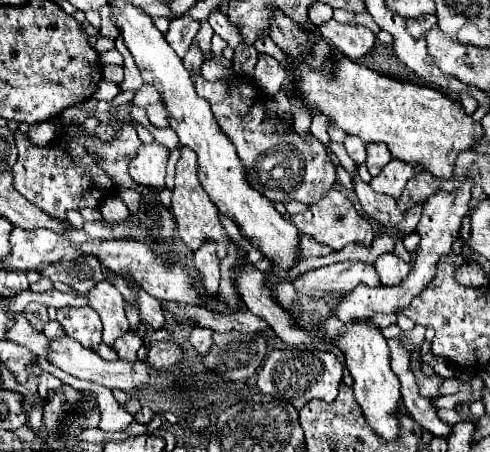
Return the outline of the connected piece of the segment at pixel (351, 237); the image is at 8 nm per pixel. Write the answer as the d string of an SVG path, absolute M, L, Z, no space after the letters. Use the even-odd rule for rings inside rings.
M331 189L321 201L313 203L313 205L309 207L309 211L299 213L299 215L293 215L293 217L291 217L291 223L299 229L299 233L311 235L313 239L317 239L317 241L321 241L321 243L333 247L335 251L343 249L347 243L371 245L371 241L373 241L373 237L375 237L373 227L371 227L369 223L365 223L365 221L357 215L355 207L349 203L349 199L343 197L343 195L341 195L339 191L335 191L335 189Z

